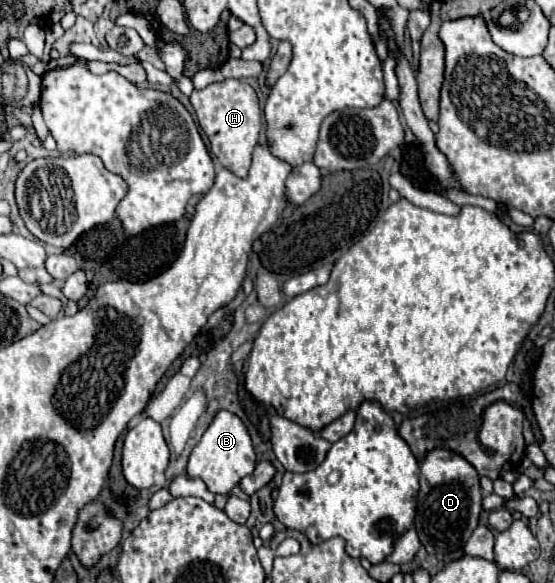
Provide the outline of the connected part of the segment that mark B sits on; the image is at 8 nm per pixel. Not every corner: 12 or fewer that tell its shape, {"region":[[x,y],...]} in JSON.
{"region":[[219,410],[191,450],[187,476],[229,494],[253,472],[245,422]]}

